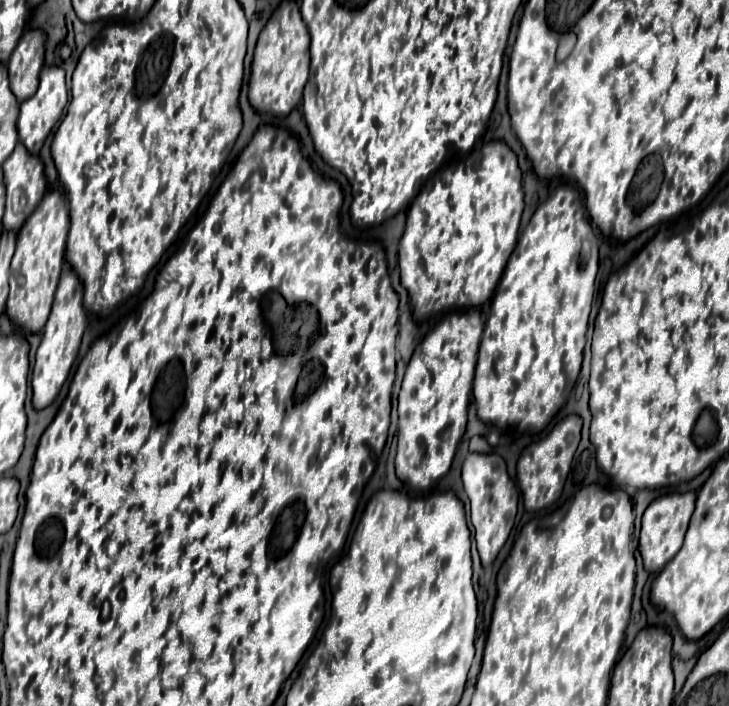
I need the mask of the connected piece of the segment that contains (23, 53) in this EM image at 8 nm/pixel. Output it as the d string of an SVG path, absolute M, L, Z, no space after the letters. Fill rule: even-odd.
M30 28L22 34L20 42L16 44L10 62L10 90L18 98L18 102L24 102L24 98L30 98L36 92L38 86L38 74L44 64L44 46L46 46L46 34L40 28Z

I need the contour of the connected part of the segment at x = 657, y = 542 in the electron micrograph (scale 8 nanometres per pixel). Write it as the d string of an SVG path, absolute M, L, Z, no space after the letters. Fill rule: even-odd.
M684 492L684 494L666 494L656 498L642 514L642 532L640 532L640 554L644 560L646 572L660 572L666 562L670 562L676 552L682 546L690 516L694 512L694 502L696 502L696 492Z

